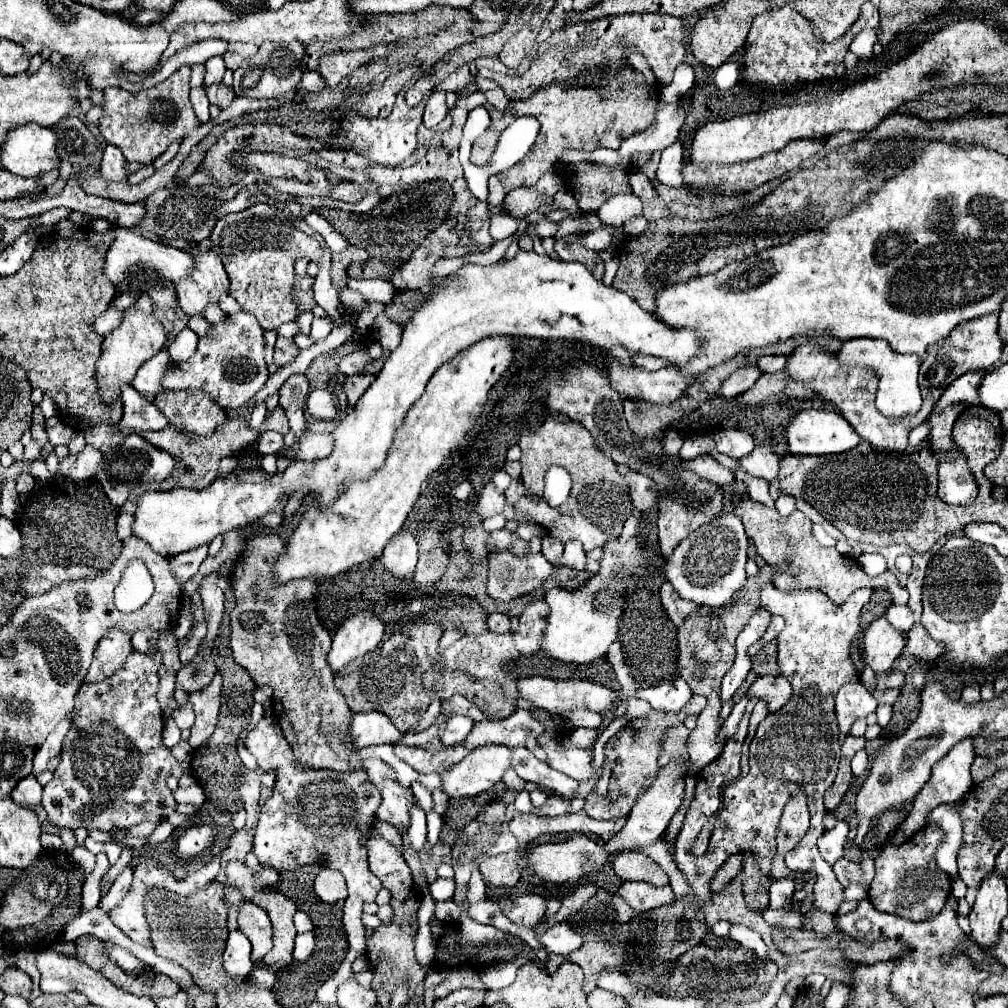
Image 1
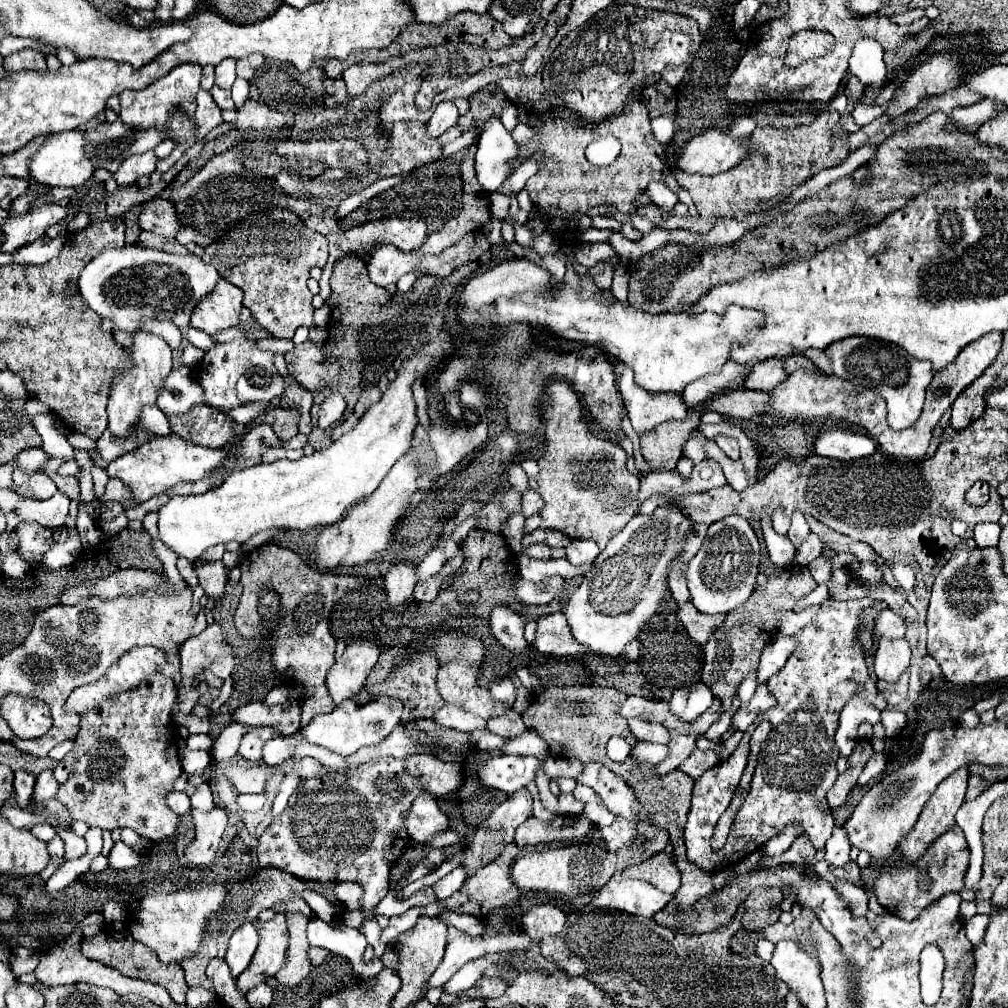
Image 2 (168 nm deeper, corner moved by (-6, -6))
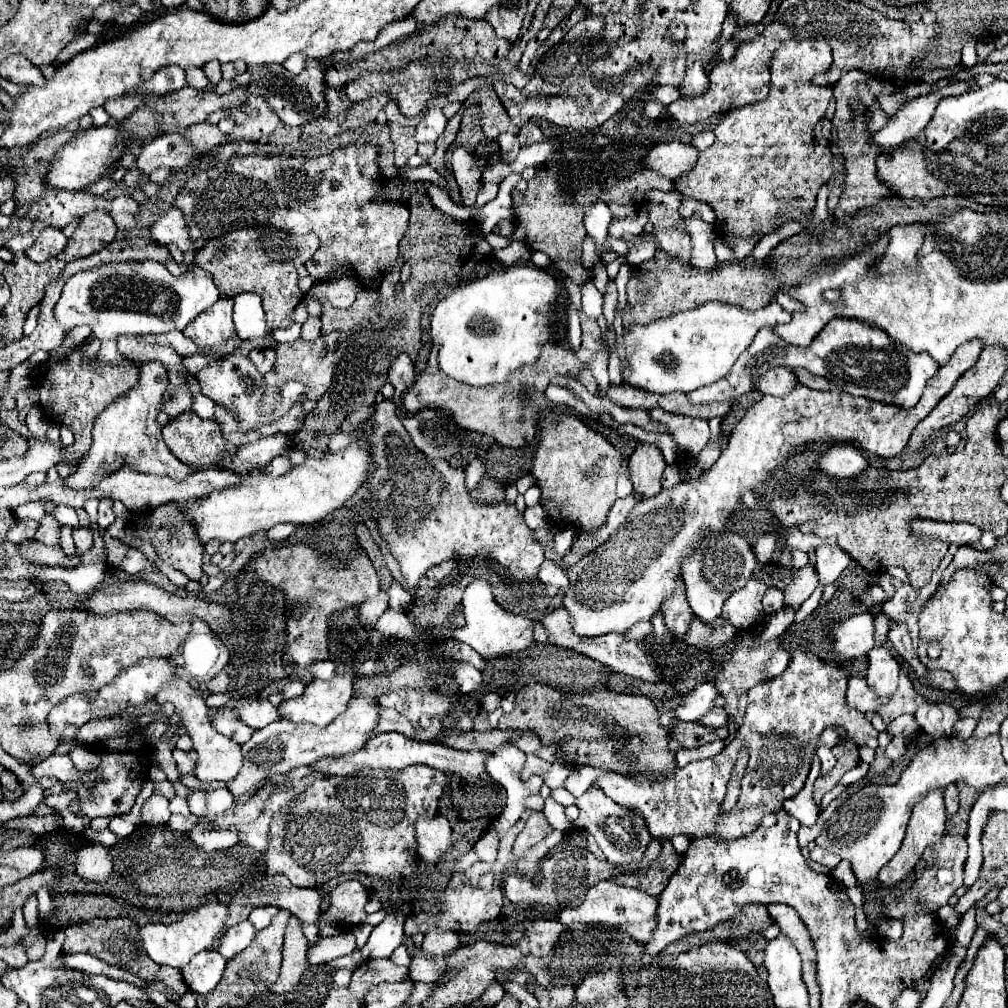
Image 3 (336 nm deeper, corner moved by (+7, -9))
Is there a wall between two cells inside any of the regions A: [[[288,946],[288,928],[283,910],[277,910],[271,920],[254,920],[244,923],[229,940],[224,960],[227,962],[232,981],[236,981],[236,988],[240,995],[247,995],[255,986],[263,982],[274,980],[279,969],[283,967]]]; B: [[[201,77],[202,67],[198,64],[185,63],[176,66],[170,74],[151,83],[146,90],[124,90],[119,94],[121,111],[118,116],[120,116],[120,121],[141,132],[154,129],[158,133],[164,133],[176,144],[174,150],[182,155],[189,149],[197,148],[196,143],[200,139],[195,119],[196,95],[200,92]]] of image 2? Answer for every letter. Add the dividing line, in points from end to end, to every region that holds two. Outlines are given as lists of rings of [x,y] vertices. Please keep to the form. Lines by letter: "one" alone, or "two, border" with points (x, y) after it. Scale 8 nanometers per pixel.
A: two, border (252, 923), (258, 935), (256, 948), (250, 964), (237, 981)
B: one

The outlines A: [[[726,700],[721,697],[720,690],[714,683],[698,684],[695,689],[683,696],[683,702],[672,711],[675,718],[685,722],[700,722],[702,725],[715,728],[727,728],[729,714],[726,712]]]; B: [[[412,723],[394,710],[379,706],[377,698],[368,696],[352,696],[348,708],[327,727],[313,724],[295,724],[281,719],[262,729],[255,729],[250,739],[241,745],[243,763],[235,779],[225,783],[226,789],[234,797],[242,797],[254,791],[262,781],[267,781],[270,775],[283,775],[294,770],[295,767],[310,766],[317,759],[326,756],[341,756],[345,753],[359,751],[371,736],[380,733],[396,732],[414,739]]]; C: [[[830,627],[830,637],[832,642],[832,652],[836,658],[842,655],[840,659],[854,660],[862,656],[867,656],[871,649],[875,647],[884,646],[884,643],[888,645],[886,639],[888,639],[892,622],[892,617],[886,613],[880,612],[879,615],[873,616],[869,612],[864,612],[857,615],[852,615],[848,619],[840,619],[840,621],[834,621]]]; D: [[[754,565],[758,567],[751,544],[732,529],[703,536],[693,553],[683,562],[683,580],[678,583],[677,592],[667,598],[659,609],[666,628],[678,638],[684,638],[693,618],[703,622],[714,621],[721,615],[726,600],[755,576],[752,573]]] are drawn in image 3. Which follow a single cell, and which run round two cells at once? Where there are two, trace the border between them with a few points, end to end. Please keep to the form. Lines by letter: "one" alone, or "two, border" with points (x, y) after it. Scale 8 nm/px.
A: two, border (720, 696), (714, 701), (714, 706), (698, 721)
B: two, border (379, 706), (377, 709), (377, 722), (370, 731), (372, 734)
C: two, border (875, 616), (873, 619), (875, 645)
D: two, border (682, 582), (687, 604), (695, 617)

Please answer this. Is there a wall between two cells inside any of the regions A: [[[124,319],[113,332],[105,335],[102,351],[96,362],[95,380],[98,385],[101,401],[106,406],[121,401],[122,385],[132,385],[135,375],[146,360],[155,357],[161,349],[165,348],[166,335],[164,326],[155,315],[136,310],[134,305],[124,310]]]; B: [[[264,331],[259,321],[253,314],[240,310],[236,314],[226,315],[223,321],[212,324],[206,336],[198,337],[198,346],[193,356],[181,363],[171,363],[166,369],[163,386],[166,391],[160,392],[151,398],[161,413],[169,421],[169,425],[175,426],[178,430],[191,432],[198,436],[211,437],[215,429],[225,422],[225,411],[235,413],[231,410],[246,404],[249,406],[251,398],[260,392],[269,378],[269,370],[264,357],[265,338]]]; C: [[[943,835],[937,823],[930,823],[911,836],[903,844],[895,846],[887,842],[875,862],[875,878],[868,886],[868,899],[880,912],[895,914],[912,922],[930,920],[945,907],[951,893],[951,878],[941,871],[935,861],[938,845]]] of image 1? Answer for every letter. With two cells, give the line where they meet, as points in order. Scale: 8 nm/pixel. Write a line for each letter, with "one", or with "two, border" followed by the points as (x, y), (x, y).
A: one
B: two, border (166, 391), (176, 389), (204, 391), (226, 410)
C: one

